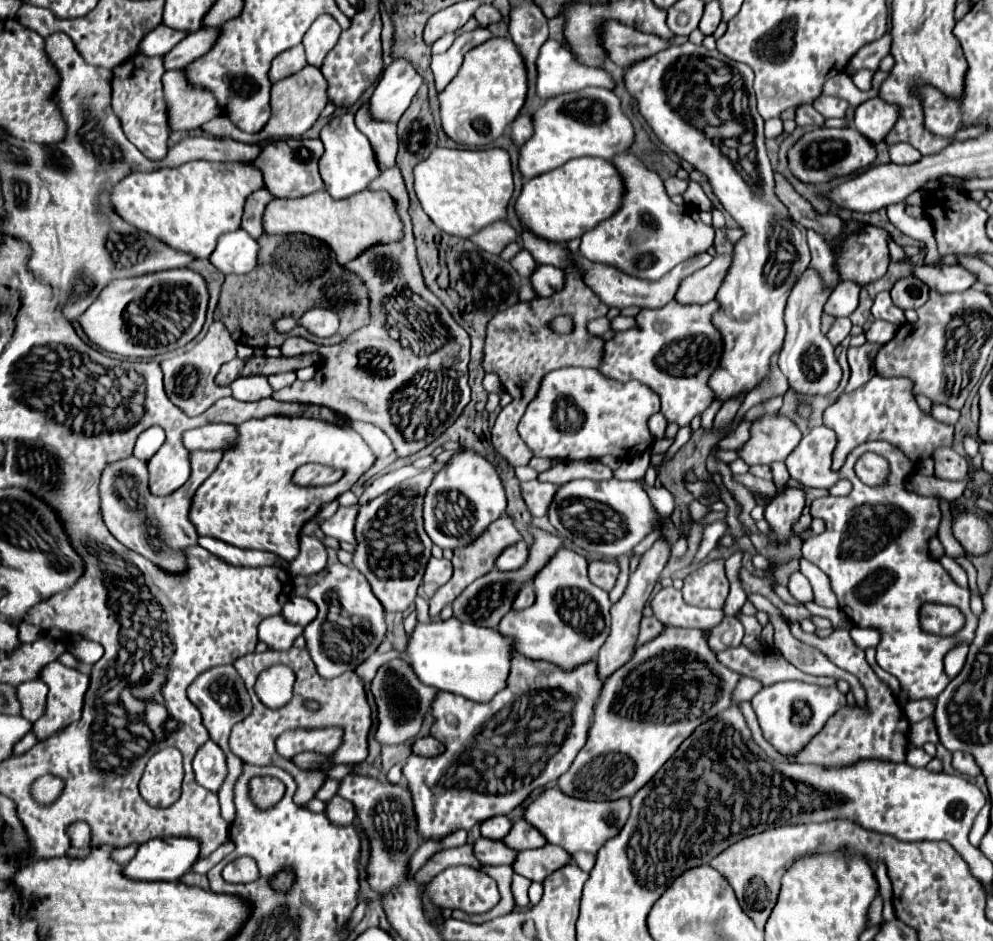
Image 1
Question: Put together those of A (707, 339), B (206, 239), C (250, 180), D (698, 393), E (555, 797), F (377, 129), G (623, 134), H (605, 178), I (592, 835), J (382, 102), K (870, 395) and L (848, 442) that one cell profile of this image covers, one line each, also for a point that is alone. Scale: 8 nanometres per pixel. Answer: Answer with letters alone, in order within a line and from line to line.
A D
B C
E I
F
G
H
J
K L

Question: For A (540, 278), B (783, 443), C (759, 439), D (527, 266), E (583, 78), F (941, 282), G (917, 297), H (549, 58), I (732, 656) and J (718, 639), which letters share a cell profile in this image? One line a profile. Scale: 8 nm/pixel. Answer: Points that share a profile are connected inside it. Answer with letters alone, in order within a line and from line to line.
A
B C
D
E H
F
G
I
J

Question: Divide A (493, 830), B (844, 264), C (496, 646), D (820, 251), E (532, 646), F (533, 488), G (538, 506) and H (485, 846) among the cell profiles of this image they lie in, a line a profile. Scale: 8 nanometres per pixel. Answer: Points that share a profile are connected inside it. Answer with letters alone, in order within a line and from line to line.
A
B
C
D
E
F G
H

